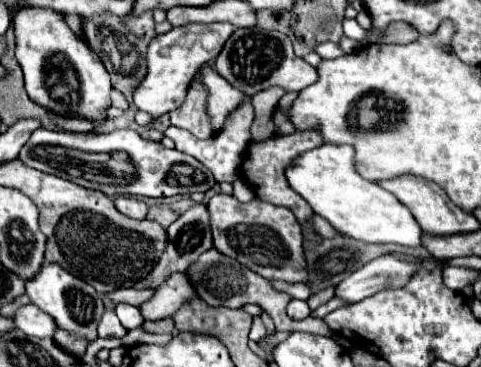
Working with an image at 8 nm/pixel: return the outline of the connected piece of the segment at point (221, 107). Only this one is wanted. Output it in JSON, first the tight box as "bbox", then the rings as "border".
{"bbox":[200,68,246,132],"border":[[[204,68],[200,72],[206,88],[210,90],[210,96],[208,96],[208,112],[210,112],[210,118],[212,118],[212,126],[216,126],[216,132],[222,130],[224,126],[224,120],[226,120],[226,114],[232,112],[236,108],[236,104],[240,100],[244,100],[246,96],[240,94],[238,90],[234,90],[216,70],[212,68]]]}

